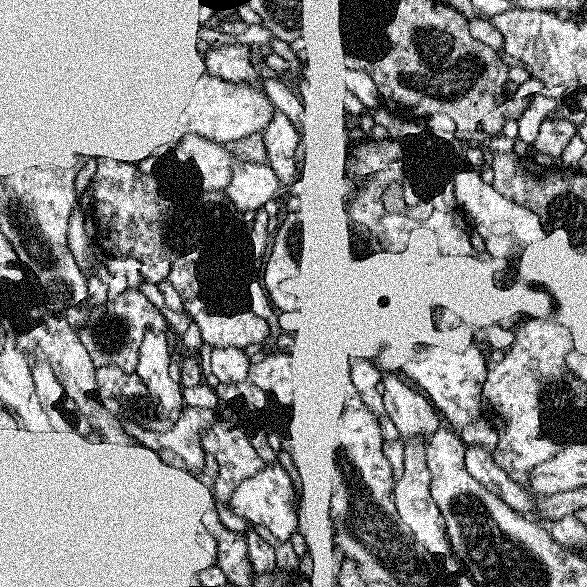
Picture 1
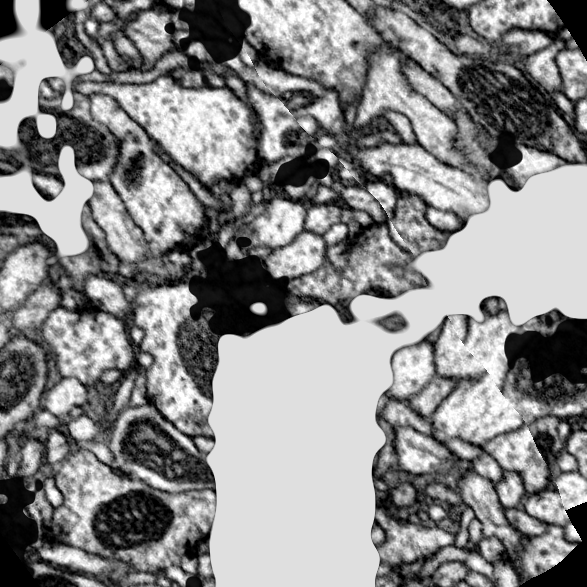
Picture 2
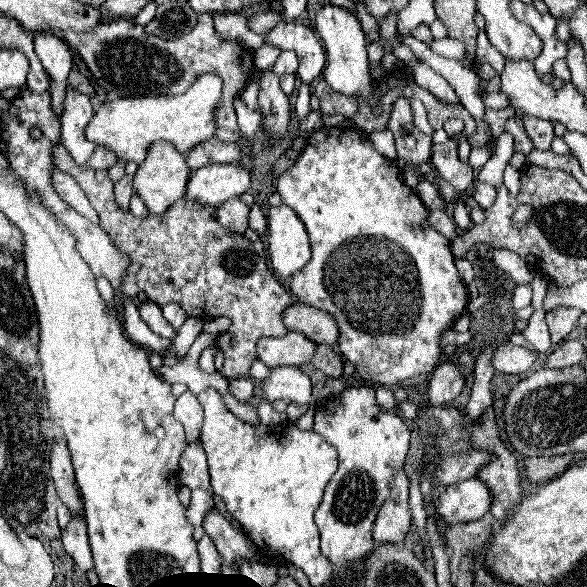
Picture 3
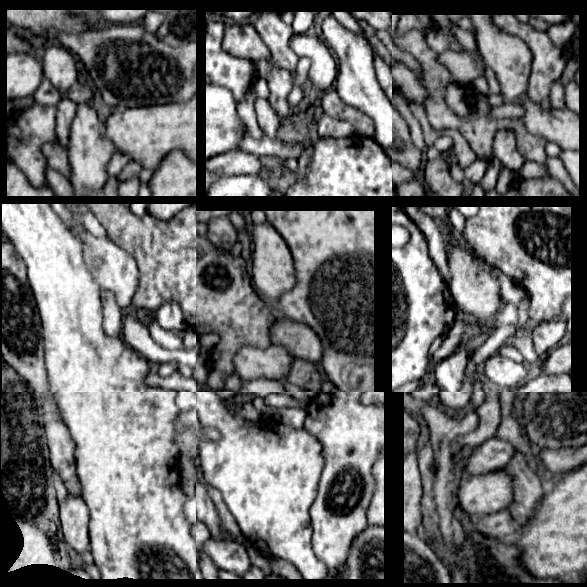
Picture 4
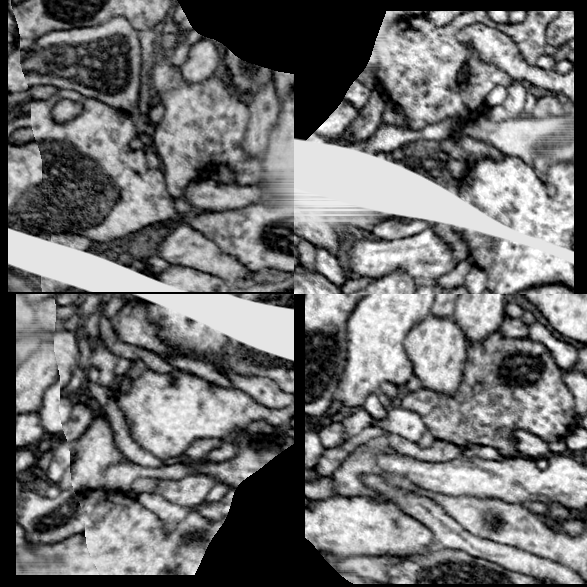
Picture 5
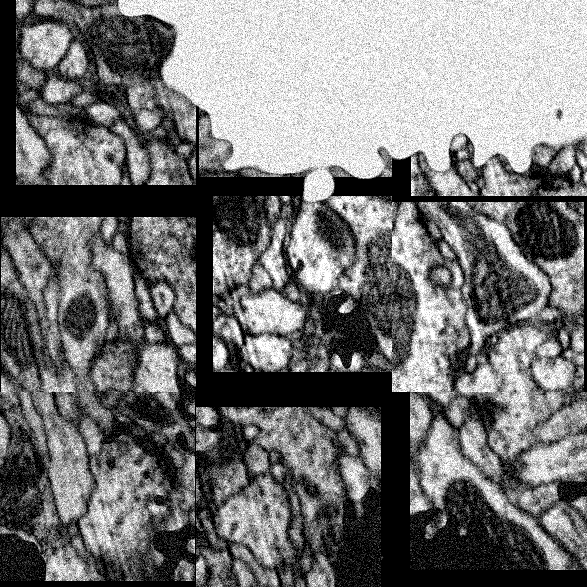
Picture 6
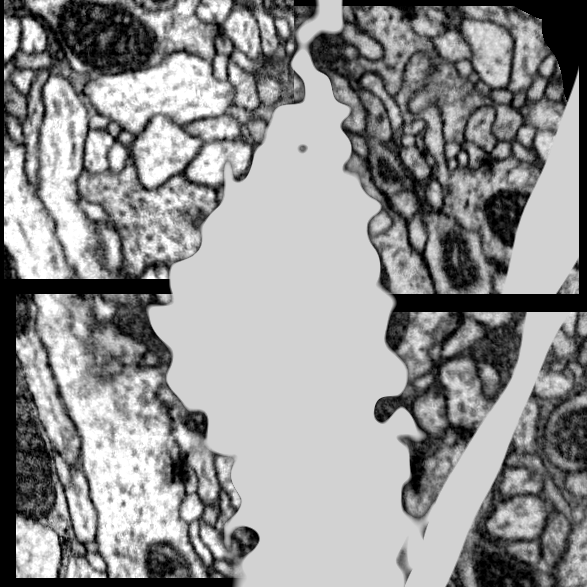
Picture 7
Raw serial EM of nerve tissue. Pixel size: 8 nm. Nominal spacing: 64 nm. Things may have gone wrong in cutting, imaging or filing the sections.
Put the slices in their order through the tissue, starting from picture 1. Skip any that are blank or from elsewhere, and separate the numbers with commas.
1, 6, 5, 2, 7, 4, 3

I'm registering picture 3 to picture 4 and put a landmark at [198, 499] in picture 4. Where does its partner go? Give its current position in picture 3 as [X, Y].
[205, 508]

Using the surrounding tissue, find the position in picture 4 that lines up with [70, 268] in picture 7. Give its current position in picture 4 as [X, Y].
[93, 300]

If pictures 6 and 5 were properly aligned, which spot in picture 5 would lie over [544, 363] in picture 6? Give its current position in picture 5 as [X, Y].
[193, 56]

